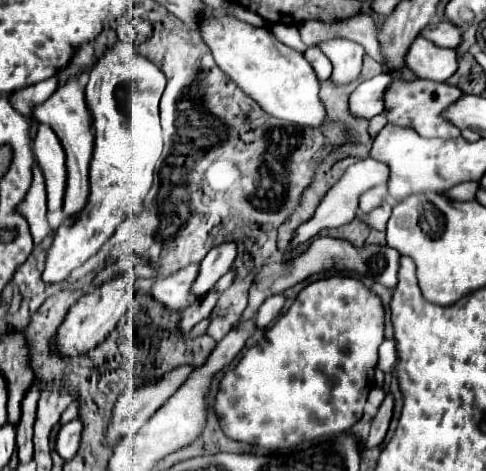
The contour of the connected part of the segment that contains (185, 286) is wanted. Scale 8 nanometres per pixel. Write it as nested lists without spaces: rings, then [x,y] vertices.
[[[190,264],[182,270],[178,270],[176,274],[170,274],[166,278],[156,278],[154,286],[152,286],[152,296],[158,298],[164,306],[180,310],[190,306],[196,296],[192,294],[192,284],[196,280],[200,266],[198,264]]]

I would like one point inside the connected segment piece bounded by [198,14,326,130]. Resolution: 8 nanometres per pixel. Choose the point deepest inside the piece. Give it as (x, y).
(277, 78)

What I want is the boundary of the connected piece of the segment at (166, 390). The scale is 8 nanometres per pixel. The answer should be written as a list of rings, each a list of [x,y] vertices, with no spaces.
[[[182,366],[166,376],[158,378],[154,384],[140,384],[138,388],[130,390],[128,394],[122,394],[114,406],[112,424],[106,432],[106,444],[114,446],[120,434],[130,434],[140,430],[140,426],[156,414],[156,410],[180,388],[180,384],[190,376],[192,368]]]

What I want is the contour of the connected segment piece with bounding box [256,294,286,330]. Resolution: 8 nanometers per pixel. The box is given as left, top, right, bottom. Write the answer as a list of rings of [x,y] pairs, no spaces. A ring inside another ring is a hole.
[[[276,294],[276,296],[270,296],[268,300],[264,300],[264,304],[258,310],[258,318],[256,318],[260,330],[268,328],[278,318],[284,302],[286,302],[286,296],[284,294]]]

